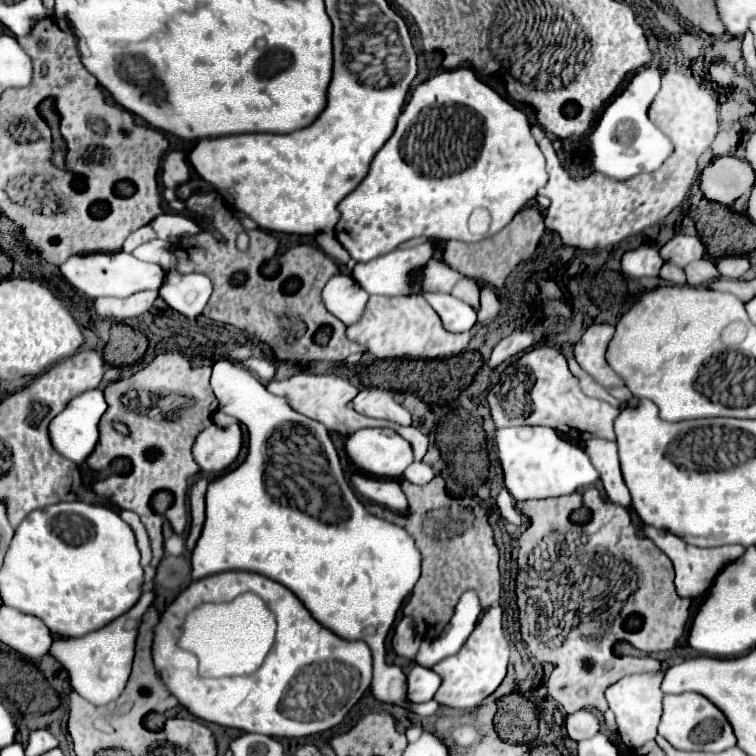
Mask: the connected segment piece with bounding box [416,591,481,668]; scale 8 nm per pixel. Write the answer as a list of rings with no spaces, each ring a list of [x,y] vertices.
[[[469,591],[469,597],[461,597],[451,621],[445,625],[443,633],[437,639],[423,639],[416,655],[416,662],[431,668],[441,659],[455,655],[459,647],[467,641],[481,613],[481,603],[475,591]]]

